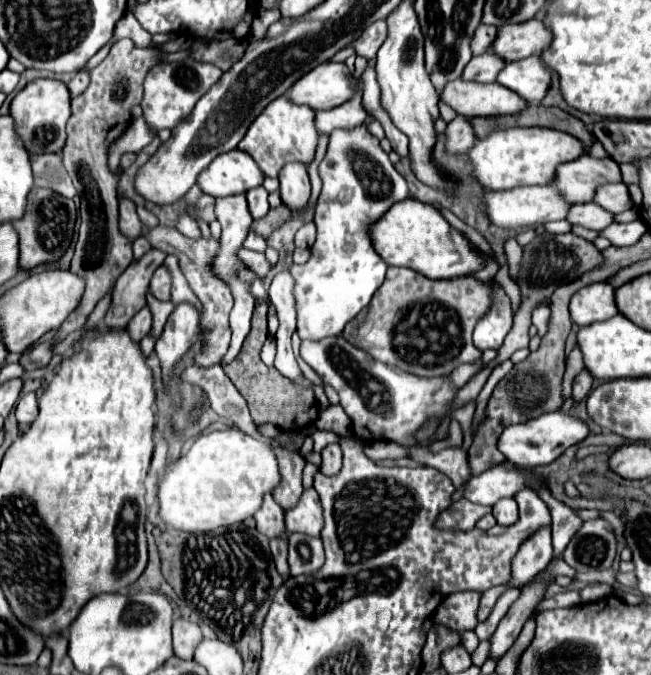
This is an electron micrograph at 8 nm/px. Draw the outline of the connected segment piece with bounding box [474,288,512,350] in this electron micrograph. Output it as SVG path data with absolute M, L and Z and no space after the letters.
M498 288L498 298L502 298L502 302L498 302L498 306L494 306L494 310L490 310L490 314L486 314L486 318L482 318L474 330L474 344L478 350L498 350L504 342L504 336L510 332L512 310L510 300L502 288Z

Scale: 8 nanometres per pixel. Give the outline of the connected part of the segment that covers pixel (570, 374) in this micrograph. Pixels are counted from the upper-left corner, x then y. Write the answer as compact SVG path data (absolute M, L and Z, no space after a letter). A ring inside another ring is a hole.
M576 344L568 356L568 362L566 362L566 374L564 374L564 384L562 384L564 386L564 398L568 398L572 394L572 380L576 374L580 374L582 368L584 368L584 360L582 360L582 352Z

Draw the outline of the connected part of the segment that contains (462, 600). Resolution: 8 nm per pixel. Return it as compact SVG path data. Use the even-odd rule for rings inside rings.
M454 592L450 594L434 614L434 622L446 622L456 632L476 628L476 612L482 592Z

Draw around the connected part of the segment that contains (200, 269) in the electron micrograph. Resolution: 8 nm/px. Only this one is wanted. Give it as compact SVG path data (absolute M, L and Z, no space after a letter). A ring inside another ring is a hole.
M142 226L142 236L152 244L152 248L160 248L166 250L168 254L176 254L180 260L180 270L186 276L186 280L190 282L190 288L196 292L196 296L200 298L204 312L202 312L202 334L200 338L204 340L204 350L202 354L196 358L198 366L214 366L218 362L218 358L222 358L228 350L228 342L230 342L230 310L232 310L232 294L230 290L226 290L226 286L222 286L222 282L218 282L216 278L210 278L210 270L206 270L206 262L210 262L210 258L214 258L216 250L218 250L218 240L214 236L210 238L186 238L184 234L180 234L176 228L168 228L168 226Z

